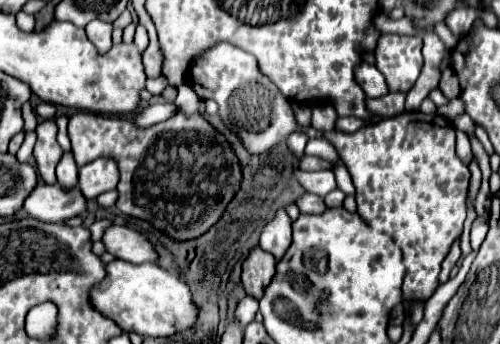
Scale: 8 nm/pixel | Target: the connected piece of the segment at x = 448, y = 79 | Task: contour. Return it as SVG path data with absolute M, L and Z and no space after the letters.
M451 68L443 70L441 80L439 80L439 90L445 94L447 100L453 100L459 96L459 82L457 82L457 76L453 74Z

